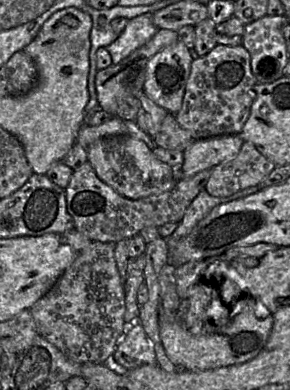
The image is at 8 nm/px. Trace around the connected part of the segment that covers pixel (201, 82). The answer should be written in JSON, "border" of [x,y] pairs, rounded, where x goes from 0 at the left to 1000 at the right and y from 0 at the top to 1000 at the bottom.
{"border":[[[748,113],[710,141],[666,151],[628,272],[603,303],[669,359],[824,344],[859,303],[883,215],[855,128],[834,113]]]}

